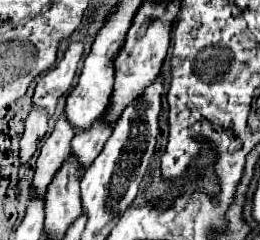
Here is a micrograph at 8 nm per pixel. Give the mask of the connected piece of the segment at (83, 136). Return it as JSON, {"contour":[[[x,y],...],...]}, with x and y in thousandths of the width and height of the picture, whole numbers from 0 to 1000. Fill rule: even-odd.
{"contour":[[[392,479],[369,513],[354,513],[354,529],[338,546],[300,546],[285,563],[277,638],[300,654],[323,713],[377,654],[377,638],[392,629],[392,613],[423,563],[431,563],[431,529],[415,529],[415,513],[400,513]]]}

